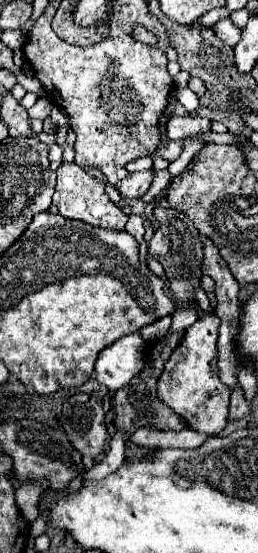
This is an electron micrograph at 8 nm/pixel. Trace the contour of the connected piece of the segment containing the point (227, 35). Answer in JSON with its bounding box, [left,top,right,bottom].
[213,18,241,46]

